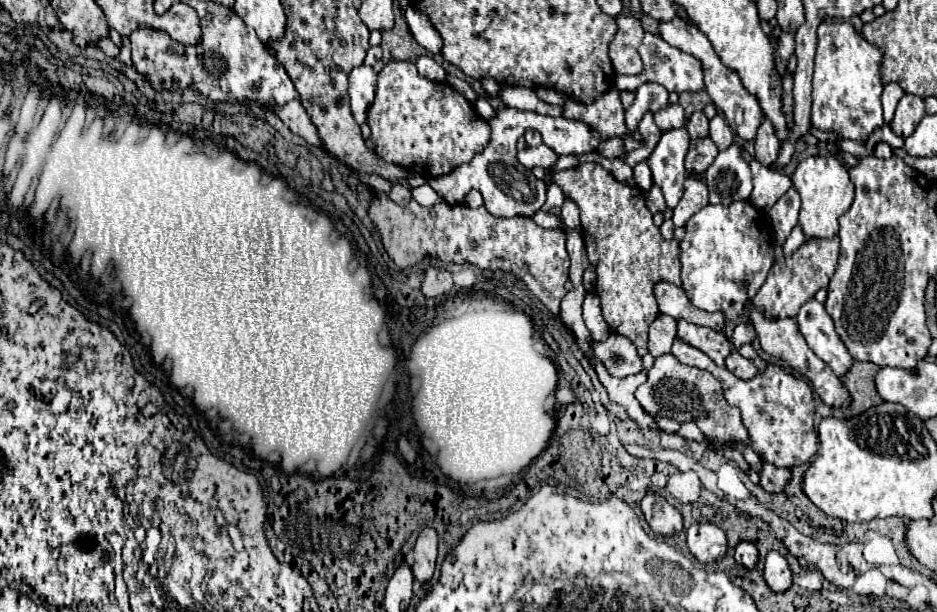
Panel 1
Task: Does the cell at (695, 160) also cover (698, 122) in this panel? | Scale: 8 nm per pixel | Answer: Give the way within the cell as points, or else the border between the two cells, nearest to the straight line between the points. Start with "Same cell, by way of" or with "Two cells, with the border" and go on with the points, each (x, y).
Two cells, with the border (691, 139), (699, 139), (708, 136)

